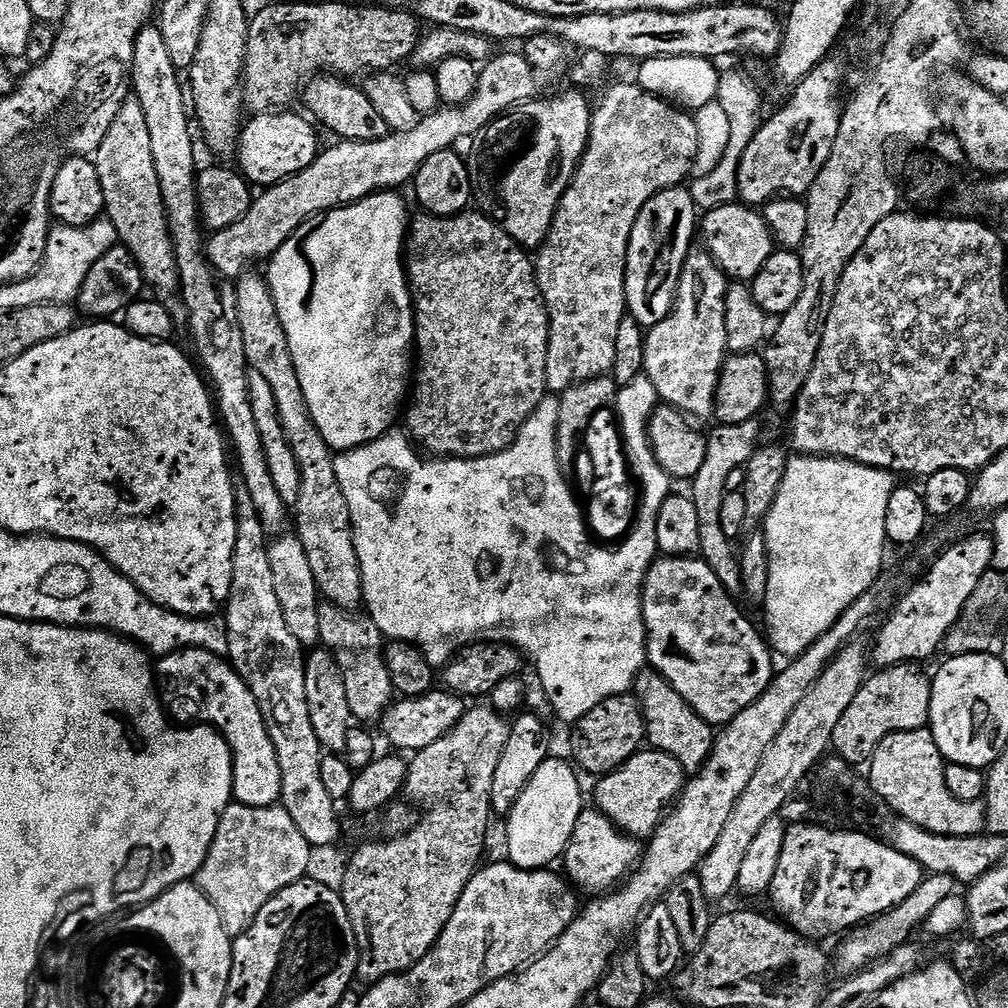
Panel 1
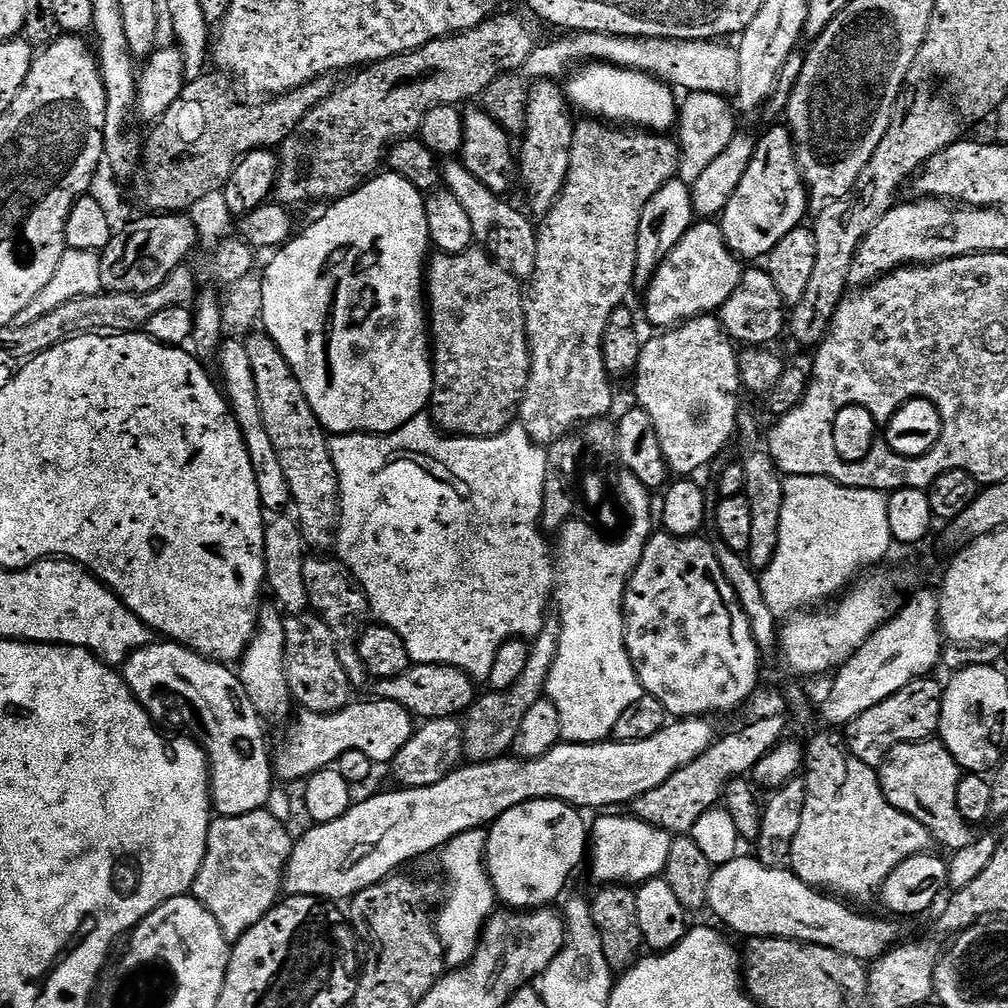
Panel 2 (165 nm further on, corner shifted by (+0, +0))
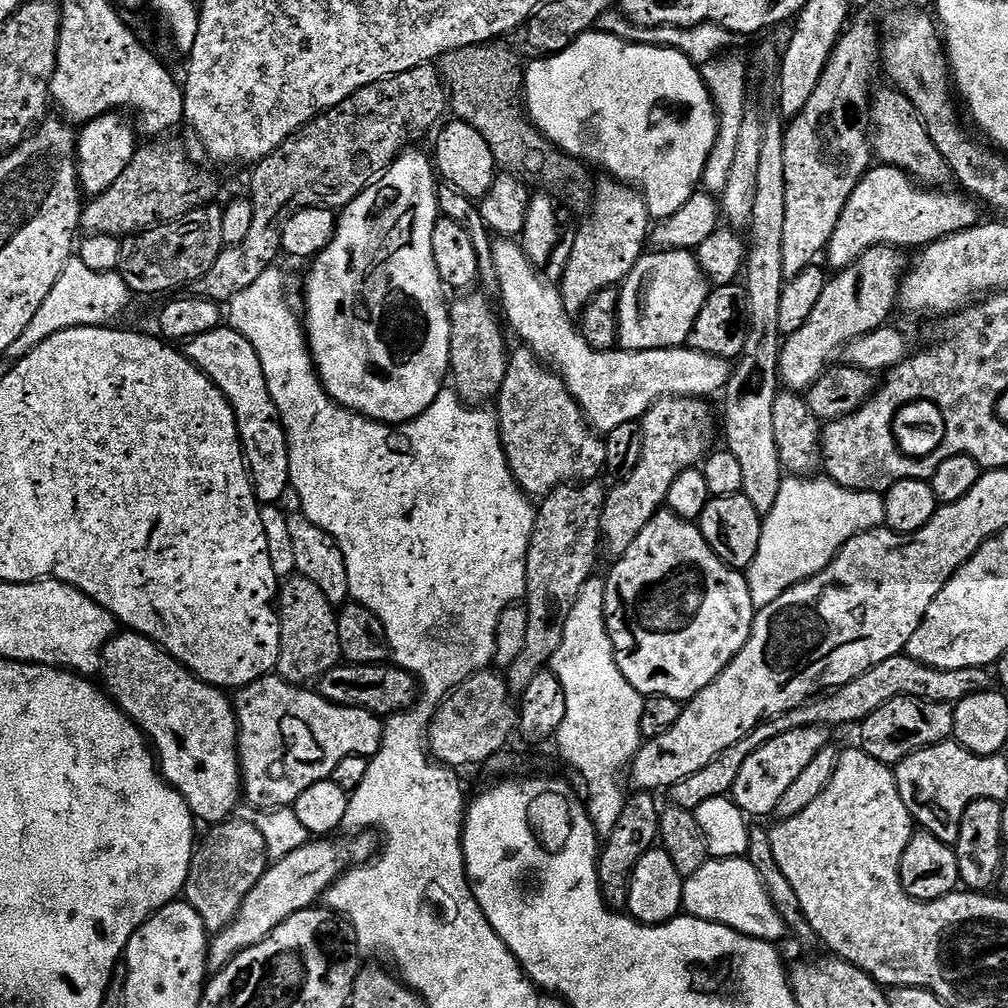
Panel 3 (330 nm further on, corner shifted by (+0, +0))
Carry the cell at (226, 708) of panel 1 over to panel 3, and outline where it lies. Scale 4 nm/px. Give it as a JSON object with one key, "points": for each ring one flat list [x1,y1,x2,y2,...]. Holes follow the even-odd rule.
{"points":[[131,630,121,631,113,636,104,648,103,676,105,684,103,687,108,695,154,745,160,775,186,801,193,817,197,821,205,820,208,826,223,824,229,819,235,813,232,811,236,807,239,809,242,804,240,727,236,721,236,710,229,693,217,688,215,684,201,680,153,640,147,640]]}

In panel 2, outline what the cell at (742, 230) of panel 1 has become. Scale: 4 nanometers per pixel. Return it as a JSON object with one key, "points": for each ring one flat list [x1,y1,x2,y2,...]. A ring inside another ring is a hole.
{"points":[[693,223,652,273,652,282,645,291,644,312,656,330,675,328,694,316,715,313,734,294,741,271,742,260,728,248,719,223]]}

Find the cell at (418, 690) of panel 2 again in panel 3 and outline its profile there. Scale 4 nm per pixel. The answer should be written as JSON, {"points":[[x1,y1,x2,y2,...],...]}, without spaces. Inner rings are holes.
{"points":[[339,664,320,678,318,690,332,704,364,709,381,718,408,711,415,707,420,696,419,683,413,674,394,664]]}

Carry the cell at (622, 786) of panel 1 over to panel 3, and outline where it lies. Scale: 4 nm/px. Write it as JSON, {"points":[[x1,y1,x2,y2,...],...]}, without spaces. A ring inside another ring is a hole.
{"points":[[907,654,886,658,886,662,878,662,878,666,874,666,866,674,854,678,854,682,846,682,846,686,821,695,786,714,775,716,772,720,761,724,759,728,753,730,749,736,742,738,734,746,722,750,722,754,718,754,718,758,714,758,714,762,702,766,702,770,698,770,698,774,690,774,690,778,682,778,682,782,675,784,670,790,671,803,677,808,695,810,701,806,702,802,719,796,727,797,734,786,734,778,738,778,738,770,742,770,742,762,746,762,746,758,750,758,750,754,754,754,754,750,758,750,762,746,766,746,766,742,778,738,778,734,786,734,790,730,799,728,817,727,835,730,835,728,842,727,843,724,856,726,866,718,870,718,870,714,874,714,874,710,878,710,878,706,886,706,886,702,890,702,898,696,909,696,919,700,955,706,961,700,970,698,971,695,989,691,993,684,994,676,988,668,942,670,926,666]]}

